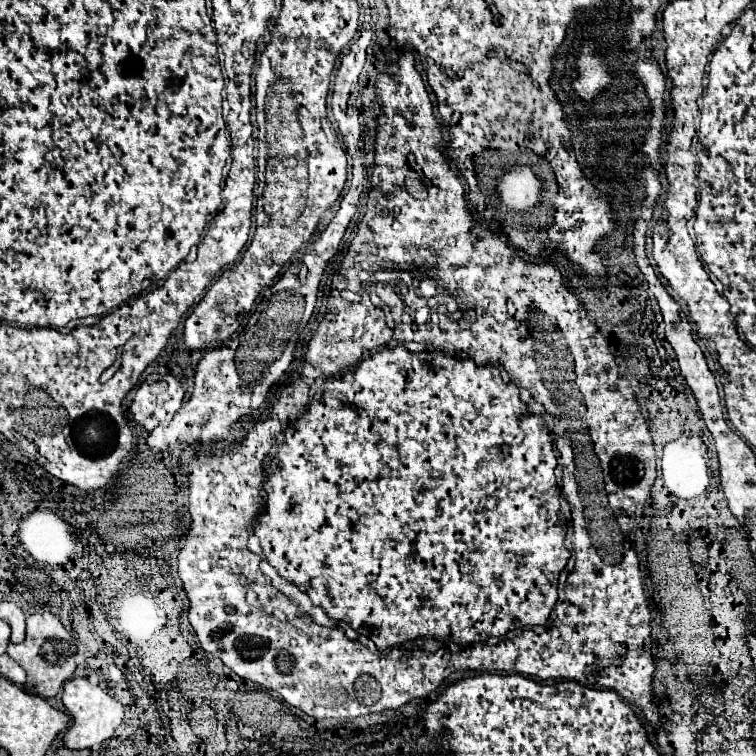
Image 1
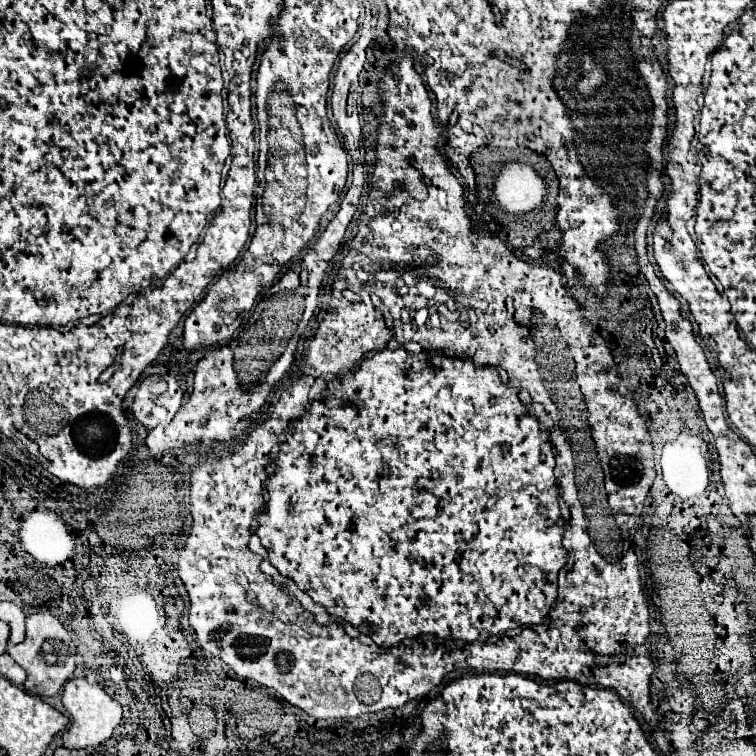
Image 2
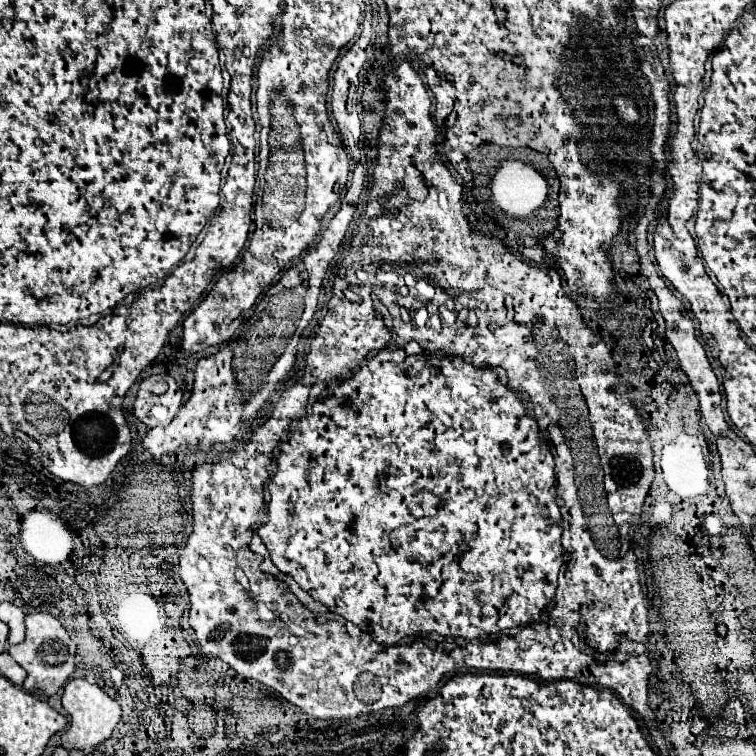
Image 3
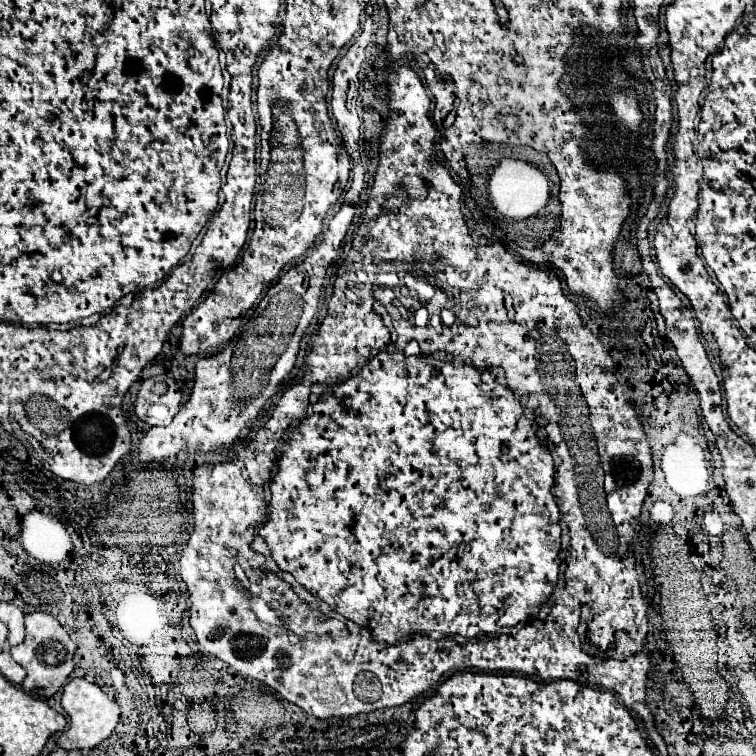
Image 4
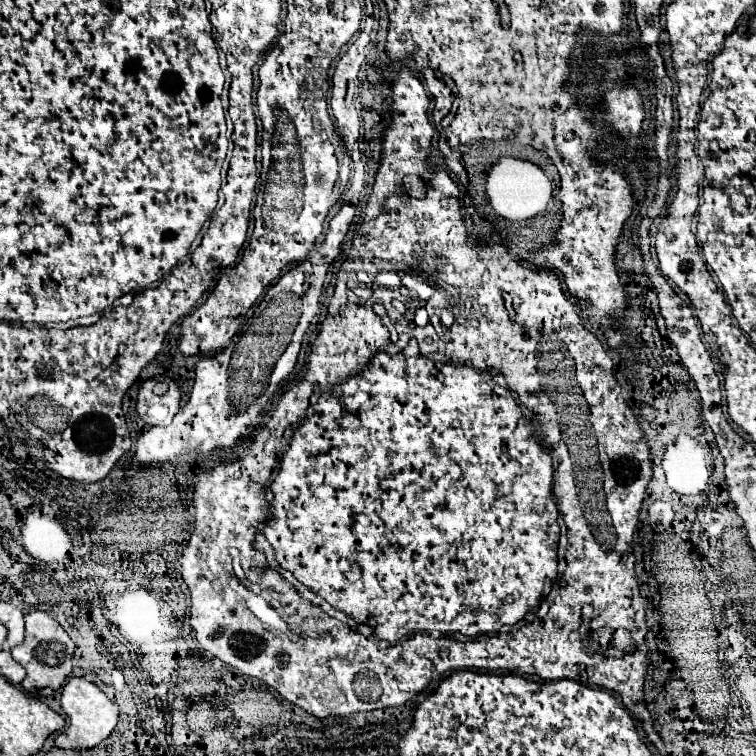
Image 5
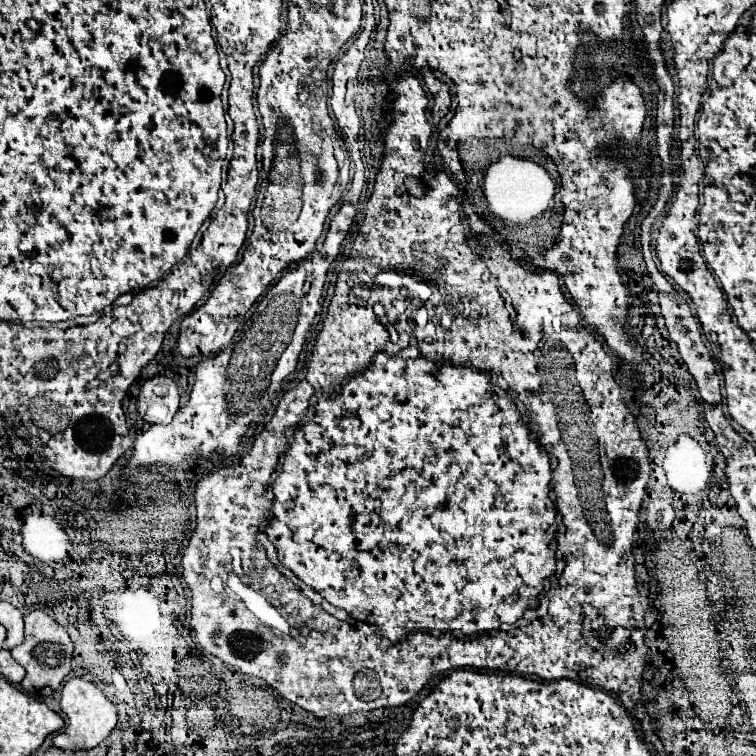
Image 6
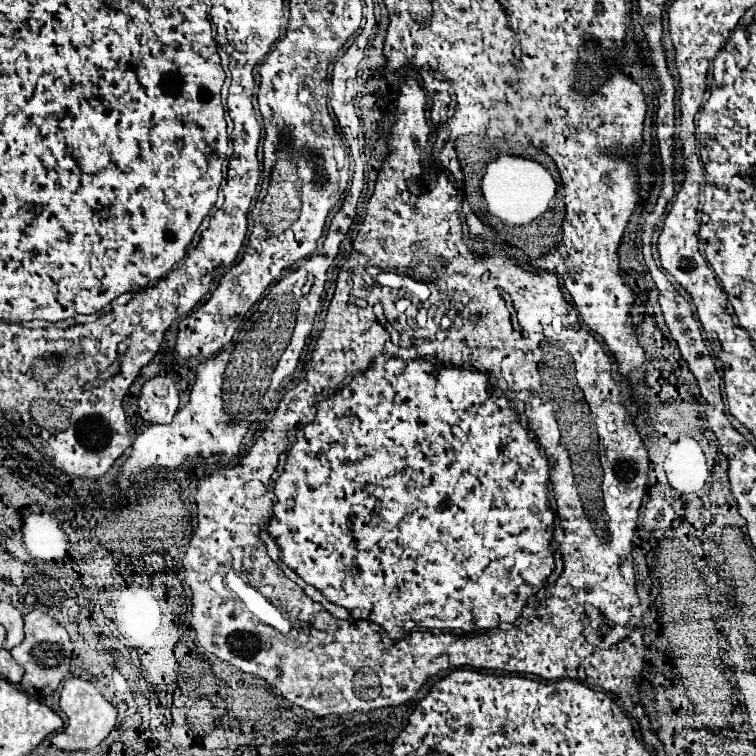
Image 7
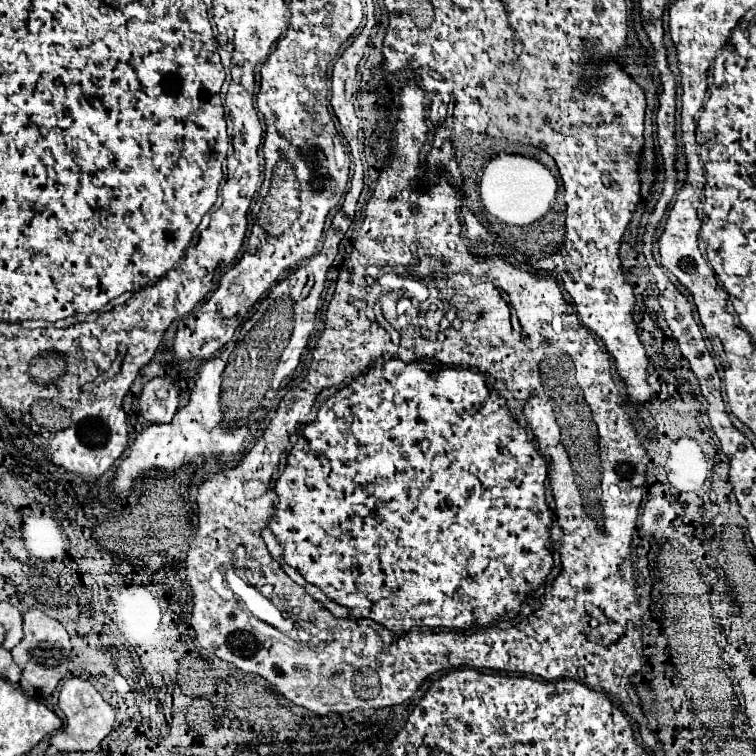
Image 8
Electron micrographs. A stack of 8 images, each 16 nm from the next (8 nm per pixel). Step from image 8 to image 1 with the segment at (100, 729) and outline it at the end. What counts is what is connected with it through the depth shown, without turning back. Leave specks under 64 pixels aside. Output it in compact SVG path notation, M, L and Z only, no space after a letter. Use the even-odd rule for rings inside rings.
M72 678L64 684L62 690L62 702L66 706L66 712L70 714L72 722L70 728L64 734L64 746L66 748L98 748L102 742L112 738L116 726L124 718L122 704L108 696L100 686L90 684L86 678Z

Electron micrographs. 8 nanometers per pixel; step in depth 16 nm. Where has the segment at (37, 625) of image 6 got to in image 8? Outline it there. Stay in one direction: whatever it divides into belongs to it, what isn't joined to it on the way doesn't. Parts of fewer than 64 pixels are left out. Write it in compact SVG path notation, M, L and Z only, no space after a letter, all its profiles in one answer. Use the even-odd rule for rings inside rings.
M40 610L26 612L22 626L24 626L24 638L20 640L18 646L12 648L12 658L22 668L20 688L32 698L44 698L54 692L58 682L68 672L68 656L72 650L68 632L64 630L64 626L58 620L50 618L48 614L44 614Z

